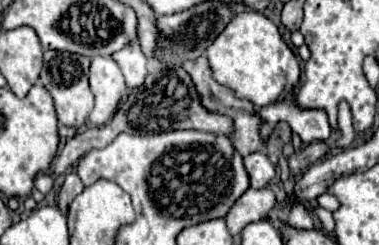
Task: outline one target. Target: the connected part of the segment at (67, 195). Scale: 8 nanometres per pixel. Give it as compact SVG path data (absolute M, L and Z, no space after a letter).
M70 171L70 173L66 175L66 179L64 179L64 185L62 185L60 195L58 195L58 207L62 207L62 211L66 213L66 211L68 211L68 205L72 203L72 199L74 199L82 189L84 189L82 179L80 179L74 171Z

